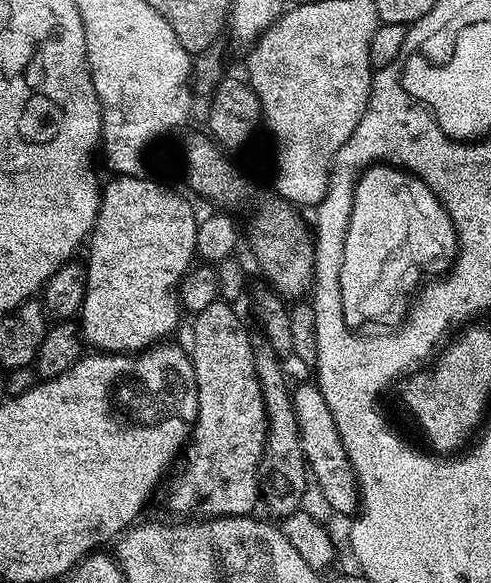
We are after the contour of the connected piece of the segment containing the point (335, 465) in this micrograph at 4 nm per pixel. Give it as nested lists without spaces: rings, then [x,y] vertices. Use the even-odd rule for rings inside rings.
[[[315,382],[295,385],[292,388],[292,405],[294,406],[294,418],[298,422],[298,434],[300,445],[304,451],[304,461],[308,464],[314,488],[320,491],[320,496],[340,516],[352,518],[357,515],[360,507],[360,488],[356,484],[356,475],[350,462],[350,454],[346,454],[346,446],[342,442],[342,434],[338,434],[338,422],[334,422],[334,414],[330,414],[330,406],[326,406],[326,398],[322,390]]]

